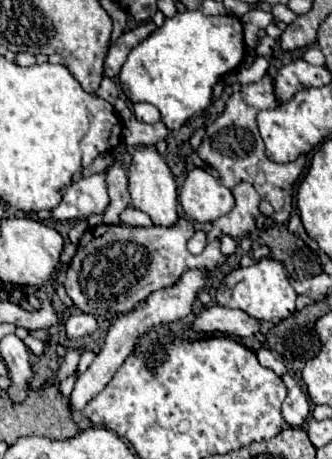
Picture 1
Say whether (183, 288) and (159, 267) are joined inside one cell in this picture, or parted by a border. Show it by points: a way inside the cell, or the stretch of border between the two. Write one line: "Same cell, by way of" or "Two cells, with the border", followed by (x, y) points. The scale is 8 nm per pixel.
Two cells, with the border (115, 317), (132, 312), (144, 303), (153, 292), (172, 286), (187, 270), (203, 269), (216, 273)

